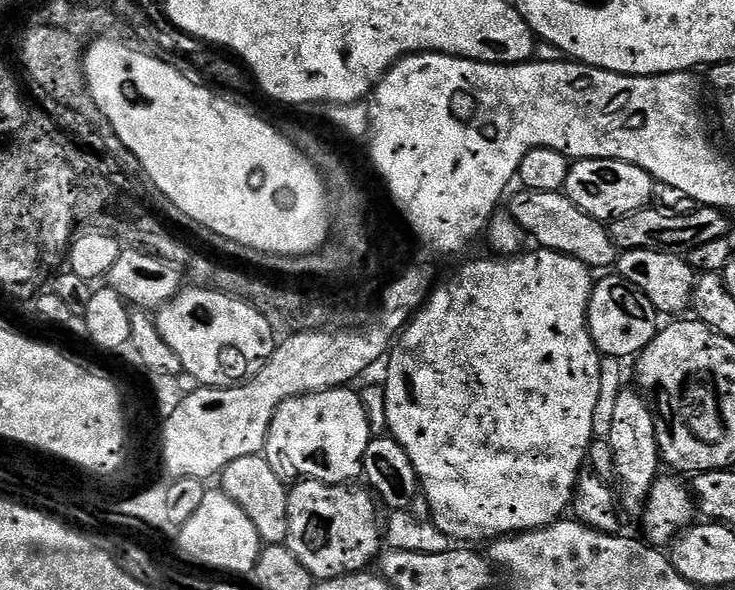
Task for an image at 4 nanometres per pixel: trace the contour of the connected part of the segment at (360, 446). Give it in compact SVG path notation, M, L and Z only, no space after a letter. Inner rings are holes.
M345 386L306 393L290 397L276 407L262 455L281 480L292 482L299 478L352 484L361 479L366 446L374 431L361 393L351 390Z

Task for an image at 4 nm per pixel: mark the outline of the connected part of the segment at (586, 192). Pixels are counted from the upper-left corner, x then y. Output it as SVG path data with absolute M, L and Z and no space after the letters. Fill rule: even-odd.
M578 160L569 167L568 177L564 183L564 192L586 214L590 214L596 220L611 222L618 216L625 216L631 212L637 212L649 207L653 203L652 175L630 162L621 160Z

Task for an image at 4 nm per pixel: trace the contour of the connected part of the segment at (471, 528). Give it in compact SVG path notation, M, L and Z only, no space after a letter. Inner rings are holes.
M524 250L519 254L509 255L507 258L496 258L500 260L472 260L469 264L462 265L445 284L437 283L423 307L415 313L403 331L399 333L398 339L386 360L386 363L388 362L388 381L383 381L382 387L385 396L387 431L392 439L402 446L402 450L406 450L406 454L414 466L416 476L420 479L423 499L428 505L428 511L432 513L434 526L438 526L438 530L442 530L442 534L446 534L453 542L472 542L468 540L491 542L502 536L510 536L518 532L531 532L533 528L544 528L548 524L556 523L569 511L572 496L576 493L576 480L589 459L588 450L594 439L592 431L596 428L596 412L598 413L600 408L600 361L602 359L600 351L596 349L596 344L592 341L591 334L588 333L588 299L592 293L594 272L588 265L576 260L573 256L547 250L535 251L527 252Z

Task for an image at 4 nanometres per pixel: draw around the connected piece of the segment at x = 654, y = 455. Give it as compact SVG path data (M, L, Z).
M622 390L610 410L612 421L608 424L606 439L612 447L615 479L620 479L618 504L625 513L641 513L648 498L648 492L655 483L662 468L658 438L656 437L656 418L648 407L647 400L639 391Z

